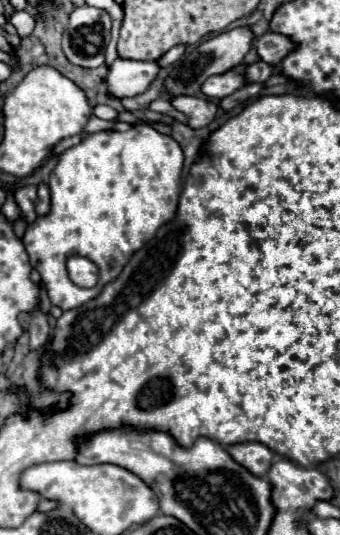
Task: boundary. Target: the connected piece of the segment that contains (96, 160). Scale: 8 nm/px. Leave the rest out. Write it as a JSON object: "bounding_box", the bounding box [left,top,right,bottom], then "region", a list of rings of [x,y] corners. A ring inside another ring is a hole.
{"bounding_box":[22,125,184,311],"region":[[[132,125],[126,133],[98,131],[60,155],[48,181],[52,209],[46,217],[38,217],[32,225],[28,225],[26,235],[22,239],[30,257],[30,265],[40,273],[52,305],[58,305],[60,309],[68,311],[94,299],[106,283],[114,281],[122,273],[130,257],[156,235],[160,225],[164,225],[176,215],[178,195],[182,187],[182,163],[184,155],[180,145],[172,137],[158,133],[152,125]],[[72,253],[88,257],[96,263],[100,277],[92,289],[80,289],[72,281],[68,281],[66,259]]]}

